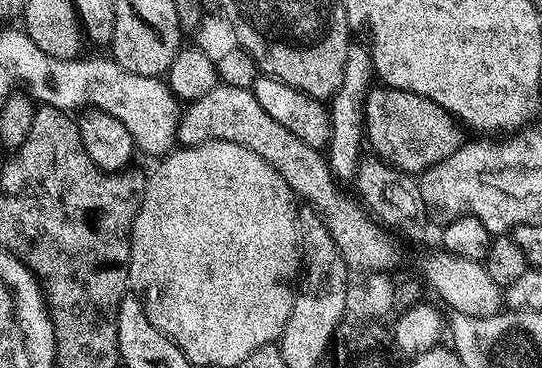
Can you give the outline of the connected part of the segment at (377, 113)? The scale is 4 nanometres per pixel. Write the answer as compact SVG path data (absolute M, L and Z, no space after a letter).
M382 84L367 94L363 105L363 125L366 145L370 149L372 146L376 150L374 153L388 165L412 176L418 176L445 160L463 143L462 129L447 110L425 96L393 90Z

